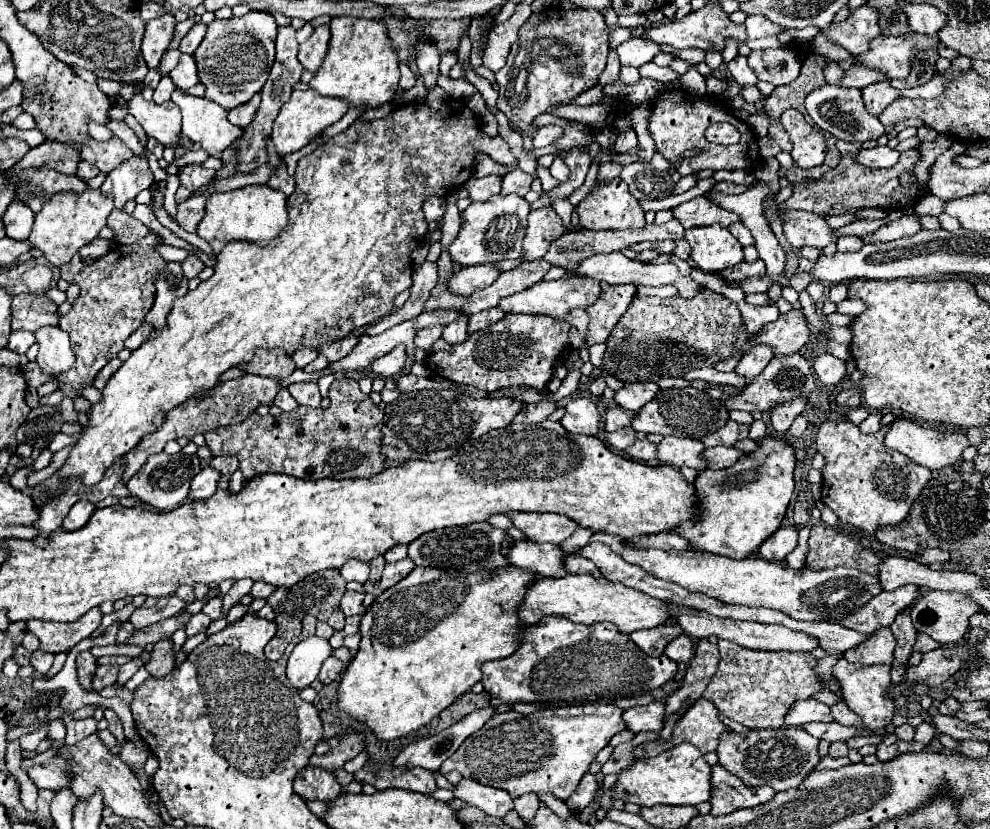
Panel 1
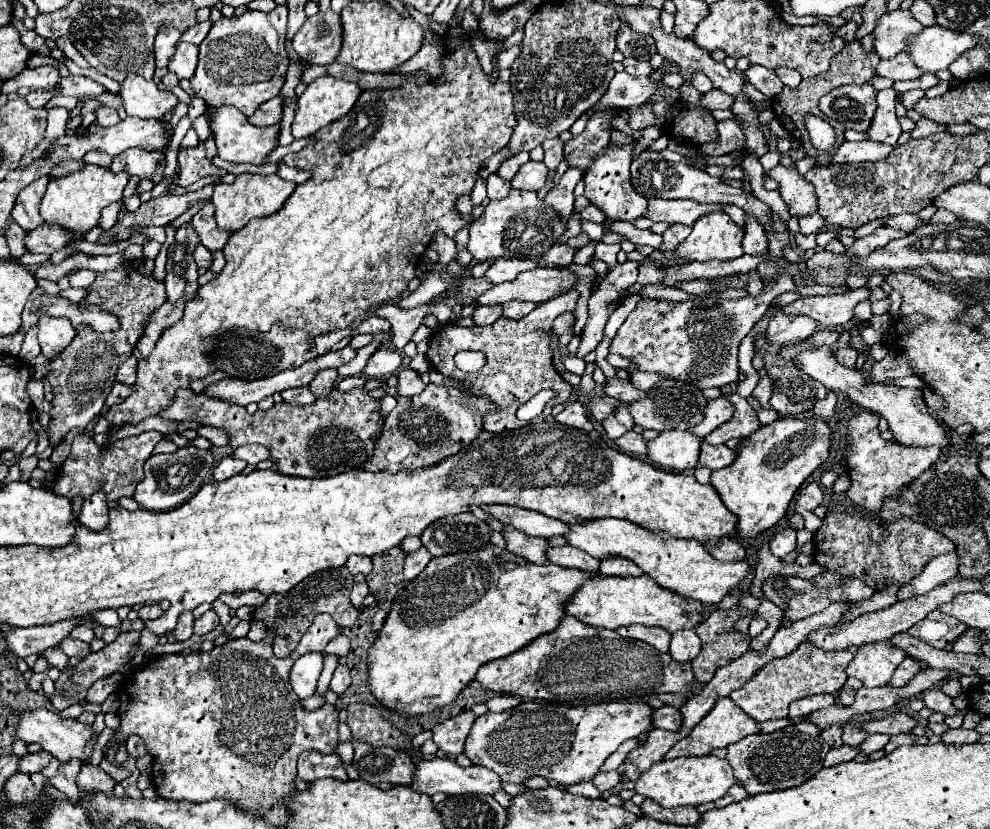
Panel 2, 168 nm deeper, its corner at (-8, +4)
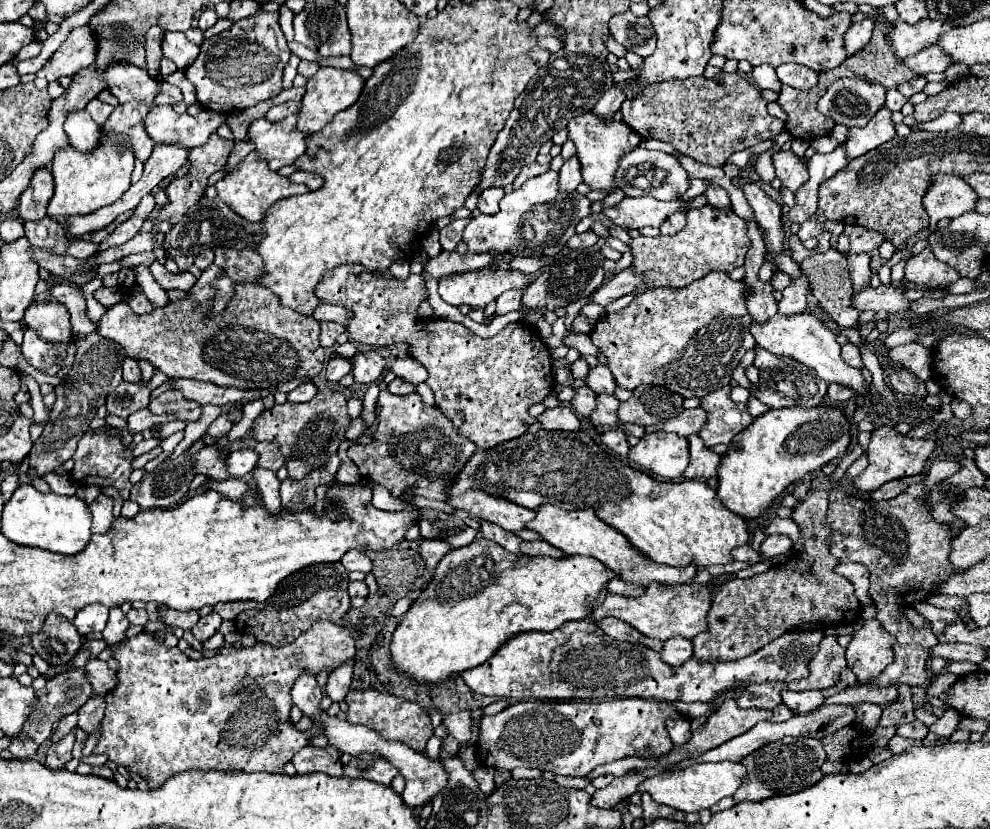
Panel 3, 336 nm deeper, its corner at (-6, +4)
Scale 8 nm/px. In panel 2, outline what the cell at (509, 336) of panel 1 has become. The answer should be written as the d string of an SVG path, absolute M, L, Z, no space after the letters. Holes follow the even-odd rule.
M571 289L569 293L563 293L551 301L539 303L527 317L517 319L517 321L499 319L487 327L459 327L459 325L447 323L447 325L443 325L431 333L427 359L431 361L433 369L437 369L439 373L465 381L471 387L469 389L471 395L483 395L483 397L497 403L499 415L487 415L485 417L485 429L487 431L501 433L501 431L517 429L517 427L523 427L523 425L530 423L541 423L551 413L553 405L567 403L569 395L571 395L571 385L563 381L563 377L555 371L555 367L551 363L551 359L553 359L553 353L551 353L553 329L551 329L551 325L561 313L565 313L565 311L573 313L577 307L577 301L579 301L579 291ZM461 349L485 353L487 363L475 375L457 369L453 363L453 355ZM543 389L557 391L557 401L549 401L545 407L545 413L541 413L537 419L519 421L515 417L515 411Z

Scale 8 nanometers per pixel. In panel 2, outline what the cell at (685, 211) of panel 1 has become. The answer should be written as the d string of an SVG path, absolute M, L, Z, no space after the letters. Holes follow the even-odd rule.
M649 197L647 201L649 201L649 209L645 217L653 221L665 221L669 225L673 223L693 225L703 215L709 215L713 211L723 211L721 205L705 205L697 201L665 201L655 197Z

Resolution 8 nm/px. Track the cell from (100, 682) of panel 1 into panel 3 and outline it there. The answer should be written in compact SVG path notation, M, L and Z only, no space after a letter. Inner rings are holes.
M101 695L91 697L77 713L79 713L77 727L83 729L87 735L91 735L97 729L97 725L101 723L101 719L103 719L103 713L105 713L105 697L101 697Z

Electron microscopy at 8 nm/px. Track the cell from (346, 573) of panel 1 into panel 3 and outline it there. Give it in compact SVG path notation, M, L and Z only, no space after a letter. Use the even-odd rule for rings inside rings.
M347 551L341 563L347 571L363 571L363 573L371 571L371 559L363 551Z

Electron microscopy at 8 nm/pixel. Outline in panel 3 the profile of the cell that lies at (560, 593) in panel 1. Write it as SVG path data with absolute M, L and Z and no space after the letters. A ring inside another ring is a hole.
M689 583L689 585L649 585L643 597L623 597L615 593L607 593L603 605L595 607L591 617L595 621L603 617L619 617L629 625L635 625L637 631L651 639L669 639L681 635L685 639L695 639L695 635L709 629L707 613L711 609L713 593L709 585Z

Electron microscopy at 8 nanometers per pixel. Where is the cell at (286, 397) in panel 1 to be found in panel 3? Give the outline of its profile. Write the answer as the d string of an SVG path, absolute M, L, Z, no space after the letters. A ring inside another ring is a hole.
M307 381L307 383L301 383L297 389L293 389L287 395L287 401L289 403L307 403L307 401L311 401L315 397L315 393L317 393L315 385L311 381Z

